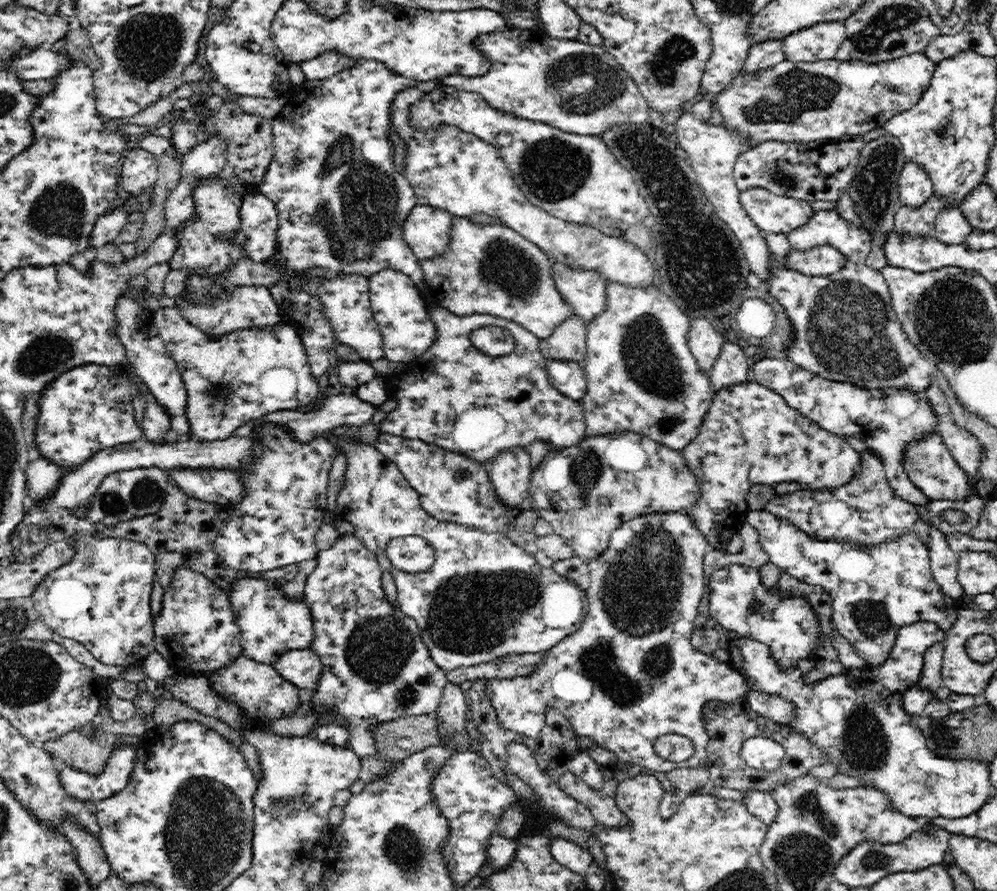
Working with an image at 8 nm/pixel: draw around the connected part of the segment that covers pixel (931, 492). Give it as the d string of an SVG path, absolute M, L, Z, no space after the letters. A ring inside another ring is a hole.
M934 432L932 436L924 437L922 441L912 441L903 454L908 477L916 486L932 500L966 501L972 494L972 485L968 475L955 462L955 458L943 443L941 436Z

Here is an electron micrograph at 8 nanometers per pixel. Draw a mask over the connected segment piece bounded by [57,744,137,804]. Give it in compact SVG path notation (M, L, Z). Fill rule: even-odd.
M124 744L112 752L106 768L98 776L59 763L58 779L68 796L94 804L126 788L136 761L137 750Z

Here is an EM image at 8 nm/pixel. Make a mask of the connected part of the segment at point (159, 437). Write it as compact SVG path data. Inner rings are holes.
M148 392L144 396L147 407L139 423L142 436L150 442L164 441L164 434L171 429L170 415L161 404L157 403L152 393Z

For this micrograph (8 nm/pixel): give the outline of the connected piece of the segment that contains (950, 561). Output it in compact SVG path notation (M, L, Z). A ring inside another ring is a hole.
M930 526L929 559L931 573L940 591L953 600L961 600L965 594L963 586L958 582L958 554L950 549L946 534L935 526Z

